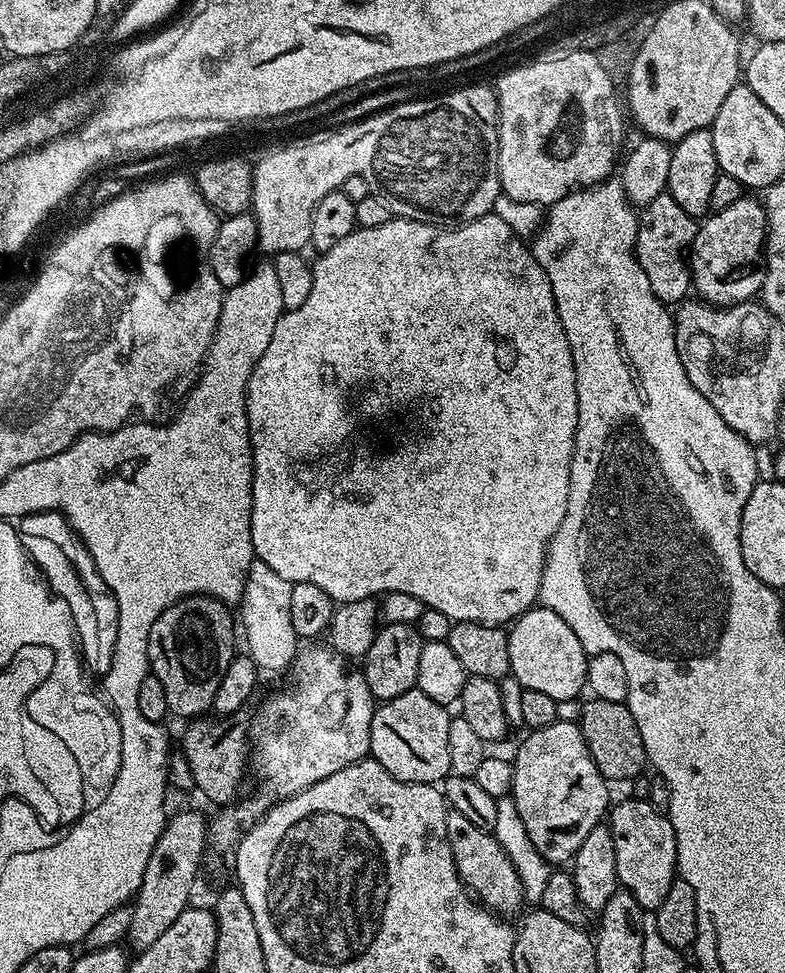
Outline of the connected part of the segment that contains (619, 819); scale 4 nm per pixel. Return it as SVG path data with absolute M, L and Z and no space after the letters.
M626 798L621 804L613 803L606 816L606 826L614 840L614 862L619 887L629 892L645 910L654 910L666 898L666 890L670 890L672 881L677 879L676 870L676 835L674 826L667 815L652 805L651 799Z

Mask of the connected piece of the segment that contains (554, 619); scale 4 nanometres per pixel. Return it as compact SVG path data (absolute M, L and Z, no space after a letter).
M543 606L529 608L516 617L507 634L510 675L523 688L538 690L558 702L572 700L585 691L589 655L582 650L582 642L578 642L574 630L554 610Z

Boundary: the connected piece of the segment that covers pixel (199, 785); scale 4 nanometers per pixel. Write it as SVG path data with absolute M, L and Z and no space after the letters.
M196 718L184 732L182 755L190 762L190 774L195 791L200 791L216 806L228 806L241 795L240 783L250 760L250 728L247 723L232 724L228 718Z

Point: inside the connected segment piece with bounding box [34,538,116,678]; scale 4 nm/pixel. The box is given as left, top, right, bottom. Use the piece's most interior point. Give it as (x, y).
(96, 640)

